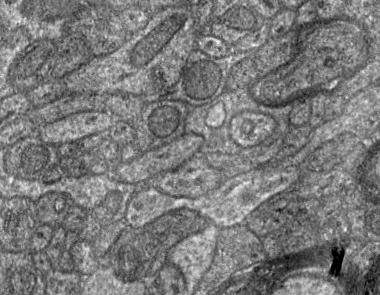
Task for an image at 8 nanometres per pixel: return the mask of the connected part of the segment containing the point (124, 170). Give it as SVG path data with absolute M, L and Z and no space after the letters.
M184 134L159 148L140 153L127 163L116 163L111 173L118 181L144 185L152 177L174 170L199 153L204 139L196 134Z

